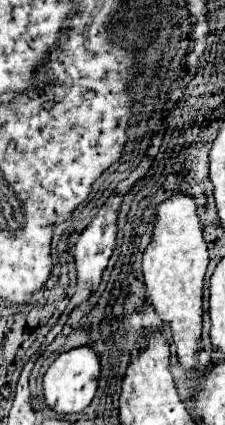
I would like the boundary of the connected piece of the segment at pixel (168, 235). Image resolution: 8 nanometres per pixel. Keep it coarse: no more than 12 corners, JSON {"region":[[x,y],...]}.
{"region":[[195,201],[157,207],[147,301],[197,369],[209,265]]}

